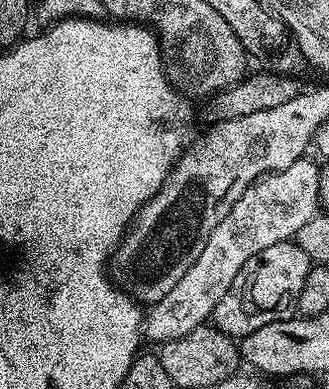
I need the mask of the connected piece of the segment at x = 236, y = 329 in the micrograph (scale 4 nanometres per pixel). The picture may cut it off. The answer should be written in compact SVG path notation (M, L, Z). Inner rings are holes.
M293 240L271 244L271 248L255 252L255 256L239 268L239 276L235 276L231 288L227 288L223 300L219 300L213 310L212 325L230 338L240 340L251 332L264 330L267 324L294 317L310 269L307 252L303 252L303 248L299 248Z

